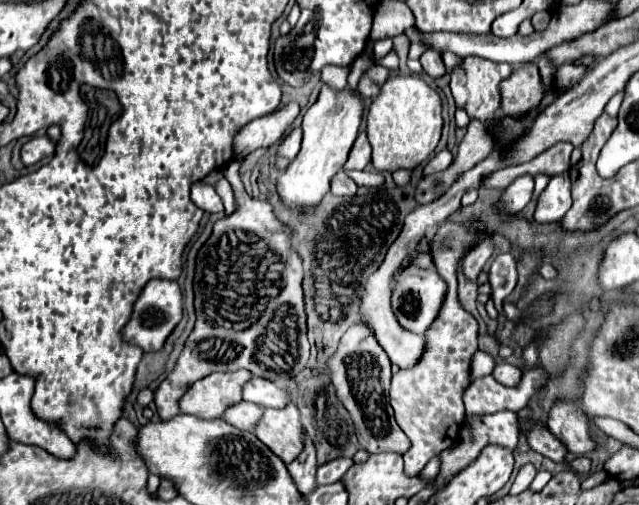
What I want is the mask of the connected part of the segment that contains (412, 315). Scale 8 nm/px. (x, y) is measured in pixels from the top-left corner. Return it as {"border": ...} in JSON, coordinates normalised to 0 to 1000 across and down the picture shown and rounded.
{"border":[[[637,529],[631,537],[624,537],[615,549],[615,584],[612,584],[612,608],[621,624],[621,632],[628,636],[628,644],[646,659],[662,663],[665,651],[671,651],[671,644],[681,636],[687,612],[690,612],[690,596],[696,592],[696,552],[687,549],[687,541],[681,533],[659,533],[659,529]]]}

